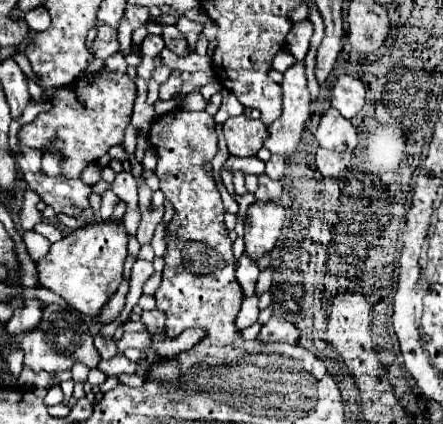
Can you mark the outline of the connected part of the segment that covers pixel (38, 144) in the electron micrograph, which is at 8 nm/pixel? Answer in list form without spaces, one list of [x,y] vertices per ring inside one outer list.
[[[105,66],[97,74],[85,74],[75,82],[59,88],[51,98],[53,108],[41,112],[31,124],[19,130],[19,144],[35,148],[39,152],[61,154],[63,178],[79,178],[87,162],[99,160],[111,146],[123,144],[125,126],[131,120],[133,104],[137,98],[137,86],[125,72],[109,72]]]

